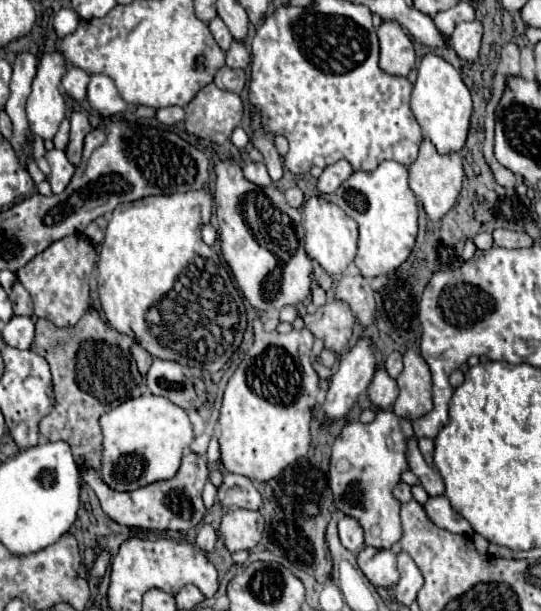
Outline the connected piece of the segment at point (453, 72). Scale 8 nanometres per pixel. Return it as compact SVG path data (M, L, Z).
M435 53L423 55L417 67L417 81L413 83L411 93L411 111L415 113L421 131L431 143L437 147L439 153L459 151L465 145L467 131L469 131L469 117L471 117L471 95L465 83L461 81L459 71L447 63L443 57Z

